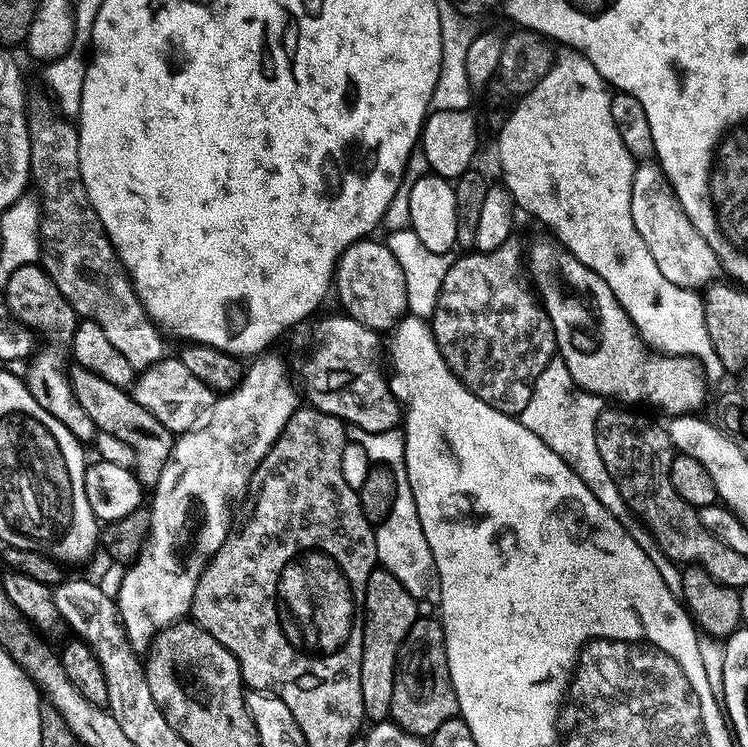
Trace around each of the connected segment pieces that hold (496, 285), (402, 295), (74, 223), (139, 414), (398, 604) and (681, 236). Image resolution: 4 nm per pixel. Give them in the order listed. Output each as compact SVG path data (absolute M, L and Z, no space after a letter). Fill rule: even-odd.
M508 240L493 252L476 251L456 258L450 270L447 270L436 308L430 317L430 327L436 335L440 352L448 359L460 381L475 396L482 398L482 402L494 406L494 410L519 417L520 412L526 410L526 402L530 402L538 374L542 374L542 370L546 370L546 366L557 355L554 326L526 279L522 244L520 248L518 241Z
M372 238L351 244L337 259L334 292L340 295L340 304L344 307L341 309L347 316L373 330L391 329L405 315L408 307L402 267L384 242L375 244Z
M63 119L48 120L45 124L31 125L32 145L30 162L32 163L31 183L38 193L42 215L40 218L40 251L42 267L48 277L62 290L62 294L72 304L77 317L92 320L102 328L110 343L130 362L136 370L152 367L165 359L164 340L161 329L152 323L148 312L142 306L138 294L132 289L132 279L112 249L110 238L86 194L80 169L80 133L71 123Z
M73 363L72 369L67 369L68 385L82 410L90 414L90 418L96 424L97 429L106 434L114 434L114 438L122 438L126 446L130 446L136 455L137 465L142 469L149 468L152 474L158 474L162 466L172 453L174 433L166 430L150 410L138 406L135 395L131 391L119 388L100 378L98 374L84 369L80 364Z
M376 567L366 582L364 633L362 634L362 706L369 721L384 722L391 717L396 659L410 626L418 618L417 597L408 592L394 574Z
M637 163L630 194L630 214L638 234L642 234L642 242L646 242L646 250L650 250L654 262L658 262L658 270L662 270L663 276L670 278L670 282L693 290L713 283L712 268L717 267L716 255L710 250L706 238L694 230L690 218L686 218L672 183L659 163Z

